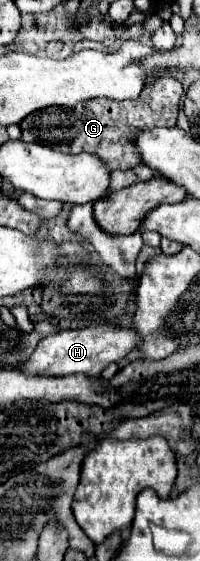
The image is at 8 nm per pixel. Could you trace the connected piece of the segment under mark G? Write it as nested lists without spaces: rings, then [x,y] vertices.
[[[160,75],[156,81],[144,85],[138,99],[128,101],[112,101],[112,99],[88,99],[72,107],[46,107],[24,121],[22,127],[22,141],[26,143],[40,143],[52,147],[62,153],[80,153],[88,151],[96,157],[104,159],[108,167],[128,171],[142,165],[142,155],[136,149],[136,143],[128,143],[136,131],[154,129],[154,127],[176,127],[178,105],[184,89],[182,83],[170,75]]]

